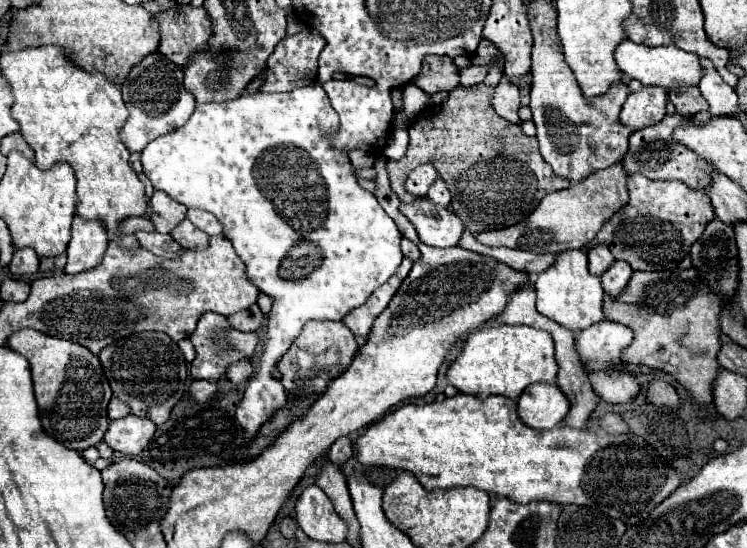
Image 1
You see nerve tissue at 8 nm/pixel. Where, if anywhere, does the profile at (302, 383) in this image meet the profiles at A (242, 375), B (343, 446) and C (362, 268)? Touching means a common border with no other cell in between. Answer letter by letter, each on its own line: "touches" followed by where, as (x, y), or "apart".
A: apart
B: apart
C: touches (301, 330)

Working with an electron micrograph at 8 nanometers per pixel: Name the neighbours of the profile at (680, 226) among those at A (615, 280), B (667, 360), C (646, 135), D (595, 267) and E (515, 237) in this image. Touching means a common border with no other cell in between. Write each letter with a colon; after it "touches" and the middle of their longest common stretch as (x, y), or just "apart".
A: touches (626, 262)
B: touches (655, 270)
C: touches (667, 181)
D: touches (608, 248)
E: touches (615, 212)

